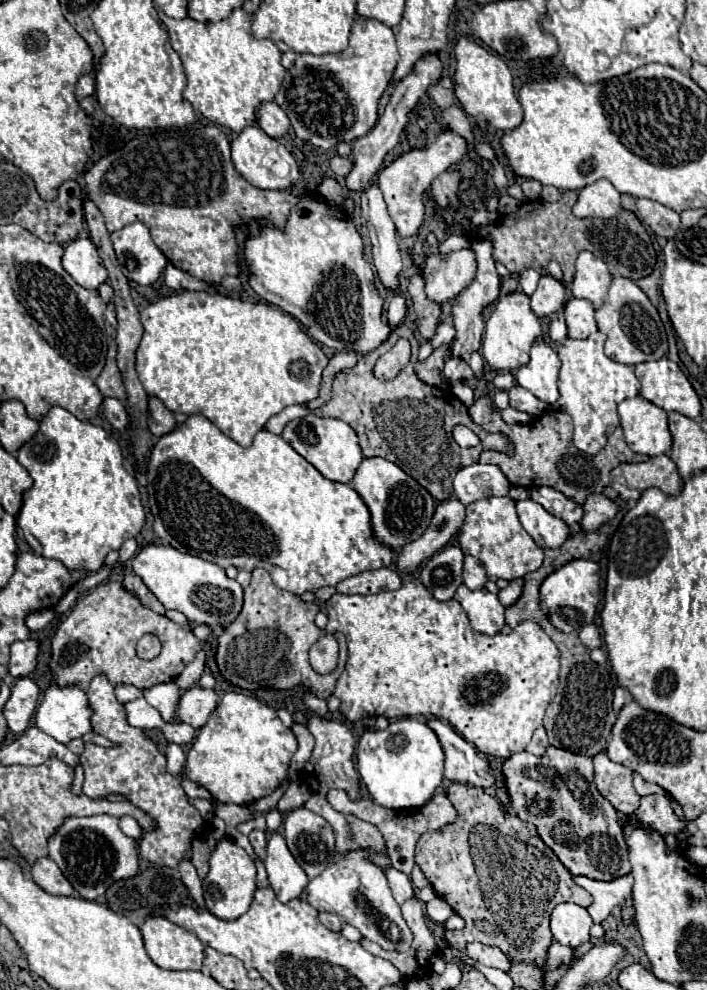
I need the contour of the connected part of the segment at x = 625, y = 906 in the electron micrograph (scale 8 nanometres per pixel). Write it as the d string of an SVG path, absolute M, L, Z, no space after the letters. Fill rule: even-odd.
M631 874L617 878L615 882L595 882L583 876L575 876L573 880L593 896L593 904L587 910L594 923L601 923L617 906L621 907L623 924L633 922L635 912L633 912L633 898L631 898L631 886L633 886Z

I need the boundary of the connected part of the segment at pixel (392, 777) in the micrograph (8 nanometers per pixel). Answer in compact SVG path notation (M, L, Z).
M401 718L381 732L365 732L357 746L357 770L373 800L391 810L419 808L443 782L445 752L437 734L419 718Z

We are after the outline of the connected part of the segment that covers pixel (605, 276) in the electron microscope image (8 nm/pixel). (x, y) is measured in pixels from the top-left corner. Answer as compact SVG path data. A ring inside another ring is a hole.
M581 252L577 258L577 276L571 284L575 298L589 300L593 308L599 308L607 298L607 288L611 284L611 274L607 264L595 258L591 252Z

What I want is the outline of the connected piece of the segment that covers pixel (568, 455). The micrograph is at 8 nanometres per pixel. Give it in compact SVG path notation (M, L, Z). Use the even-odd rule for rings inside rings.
M481 396L471 408L469 414L473 422L481 424L487 432L497 432L501 430L507 434L515 446L515 456L509 458L507 454L499 452L483 452L479 462L485 464L495 464L501 468L501 472L507 476L511 486L523 486L523 488L539 488L539 486L549 486L559 492L563 492L569 500L583 504L589 494L601 492L609 496L611 500L617 498L617 492L611 490L609 486L609 472L619 464L619 460L613 456L609 450L601 450L597 456L583 454L573 446L573 422L567 412L553 410L539 420L529 422L529 424L507 424L501 418L499 408L493 404L491 396Z

